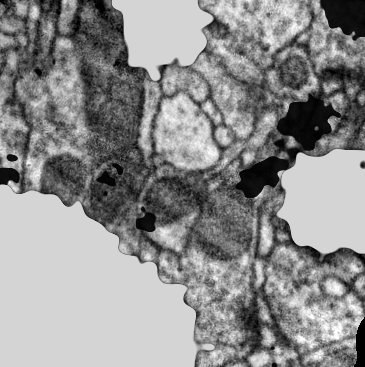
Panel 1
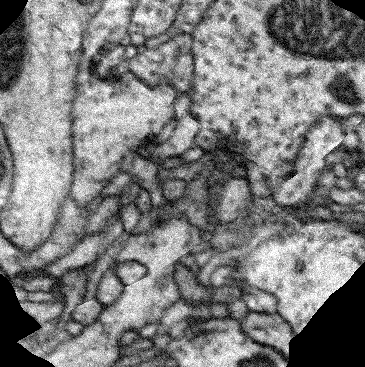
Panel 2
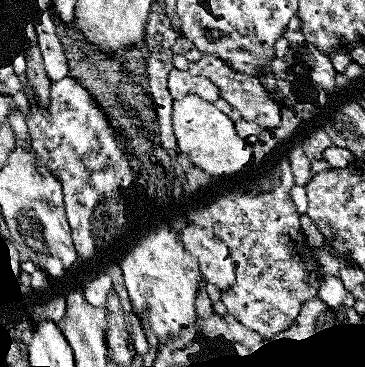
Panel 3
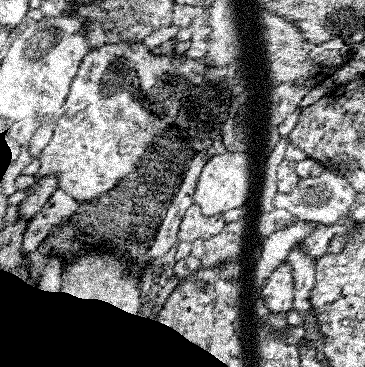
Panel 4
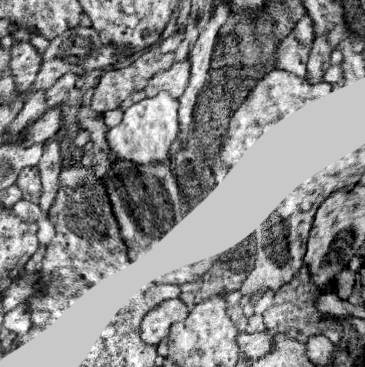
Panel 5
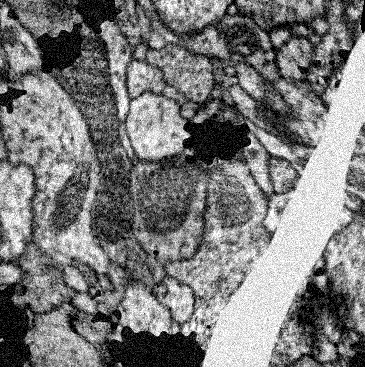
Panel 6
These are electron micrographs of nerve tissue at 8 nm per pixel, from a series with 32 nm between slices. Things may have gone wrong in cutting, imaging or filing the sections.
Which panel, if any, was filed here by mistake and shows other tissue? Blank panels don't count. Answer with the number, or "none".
2

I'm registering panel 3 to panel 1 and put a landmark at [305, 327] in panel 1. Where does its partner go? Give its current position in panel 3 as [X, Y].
[361, 242]

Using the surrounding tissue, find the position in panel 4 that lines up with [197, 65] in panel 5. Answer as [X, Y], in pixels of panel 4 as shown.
[172, 230]

